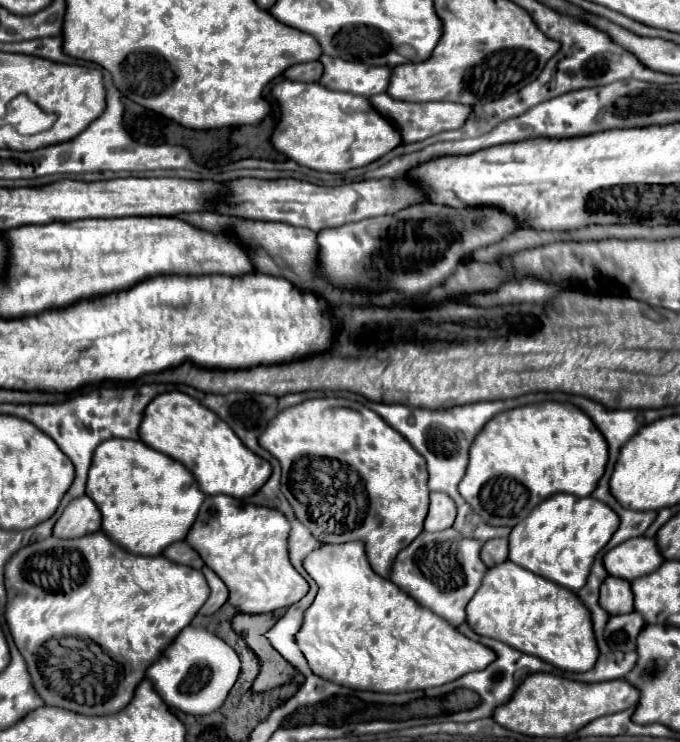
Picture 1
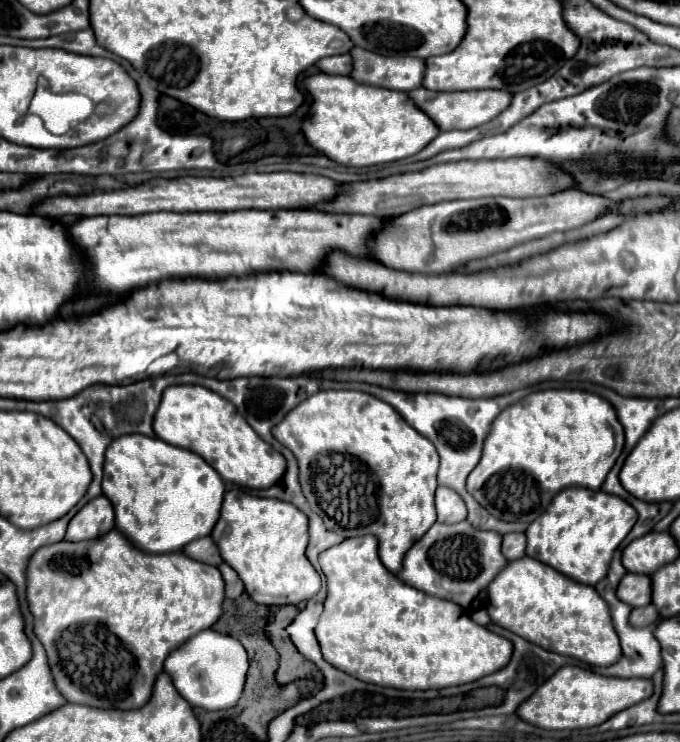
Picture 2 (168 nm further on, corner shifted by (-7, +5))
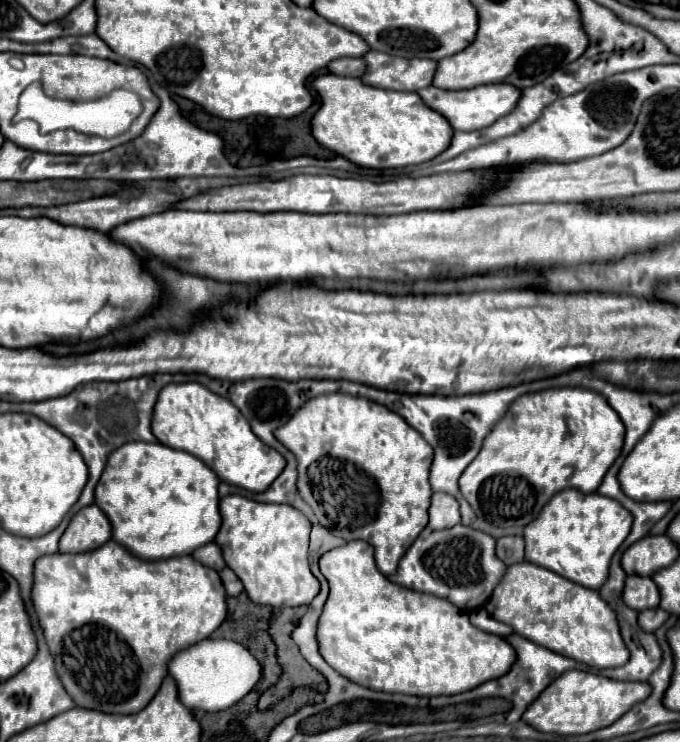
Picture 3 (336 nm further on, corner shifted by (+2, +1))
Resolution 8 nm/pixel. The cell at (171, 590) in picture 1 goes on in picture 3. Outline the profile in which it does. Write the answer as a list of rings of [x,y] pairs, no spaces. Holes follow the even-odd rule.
[[[113,539],[85,553],[43,555],[35,561],[33,577],[33,607],[65,691],[77,707],[103,713],[141,711],[167,675],[167,661],[177,651],[207,639],[227,615],[225,589],[217,571],[203,567],[191,555],[143,561]]]

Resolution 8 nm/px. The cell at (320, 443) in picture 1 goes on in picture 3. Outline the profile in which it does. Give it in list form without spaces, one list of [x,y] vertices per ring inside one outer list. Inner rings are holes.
[[[343,393],[319,395],[305,401],[303,407],[299,407],[299,411],[275,431],[275,437],[295,455],[299,495],[313,509],[317,521],[335,537],[345,541],[363,539],[371,543],[375,547],[375,563],[379,571],[383,571],[383,575],[395,573],[399,559],[429,521],[431,445],[427,445],[425,439],[401,419],[401,415],[389,411],[385,405]]]

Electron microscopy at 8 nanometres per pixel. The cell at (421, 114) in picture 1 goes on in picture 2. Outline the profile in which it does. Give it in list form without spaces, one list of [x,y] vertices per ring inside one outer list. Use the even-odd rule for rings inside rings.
[[[416,89],[408,93],[414,103],[426,111],[436,125],[440,127],[440,131],[450,131],[450,129],[474,129],[480,127],[488,121],[492,121],[498,113],[502,113],[510,101],[512,101],[512,93],[508,91],[500,91],[500,89],[472,89],[472,91],[454,91],[454,93],[440,93],[440,91],[430,91],[430,89]]]

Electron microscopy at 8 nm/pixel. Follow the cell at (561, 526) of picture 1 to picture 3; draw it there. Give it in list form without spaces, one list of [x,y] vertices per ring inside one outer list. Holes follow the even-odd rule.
[[[563,489],[547,503],[547,507],[543,507],[539,517],[533,519],[533,523],[525,527],[525,535],[523,535],[525,537],[525,559],[573,583],[579,583],[589,589],[599,589],[607,579],[613,553],[619,549],[619,545],[629,535],[631,521],[633,521],[631,513],[615,499],[603,497],[599,493],[583,493],[579,489]]]

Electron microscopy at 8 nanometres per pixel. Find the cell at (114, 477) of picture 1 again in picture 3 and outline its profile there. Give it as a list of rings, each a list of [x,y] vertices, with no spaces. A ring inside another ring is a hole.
[[[131,441],[109,455],[107,467],[95,487],[95,503],[107,515],[117,543],[141,559],[167,559],[175,555],[191,555],[197,547],[213,541],[221,527],[217,485],[219,477],[197,457],[161,443]]]

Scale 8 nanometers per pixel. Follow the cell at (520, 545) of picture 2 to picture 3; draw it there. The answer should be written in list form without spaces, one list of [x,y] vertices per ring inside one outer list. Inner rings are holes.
[[[501,537],[497,539],[497,555],[505,565],[523,561],[523,537]]]

